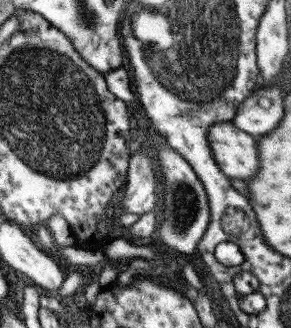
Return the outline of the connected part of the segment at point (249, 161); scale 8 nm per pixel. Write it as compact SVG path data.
M232 121L211 125L208 140L213 158L228 177L250 181L258 173L256 141Z

